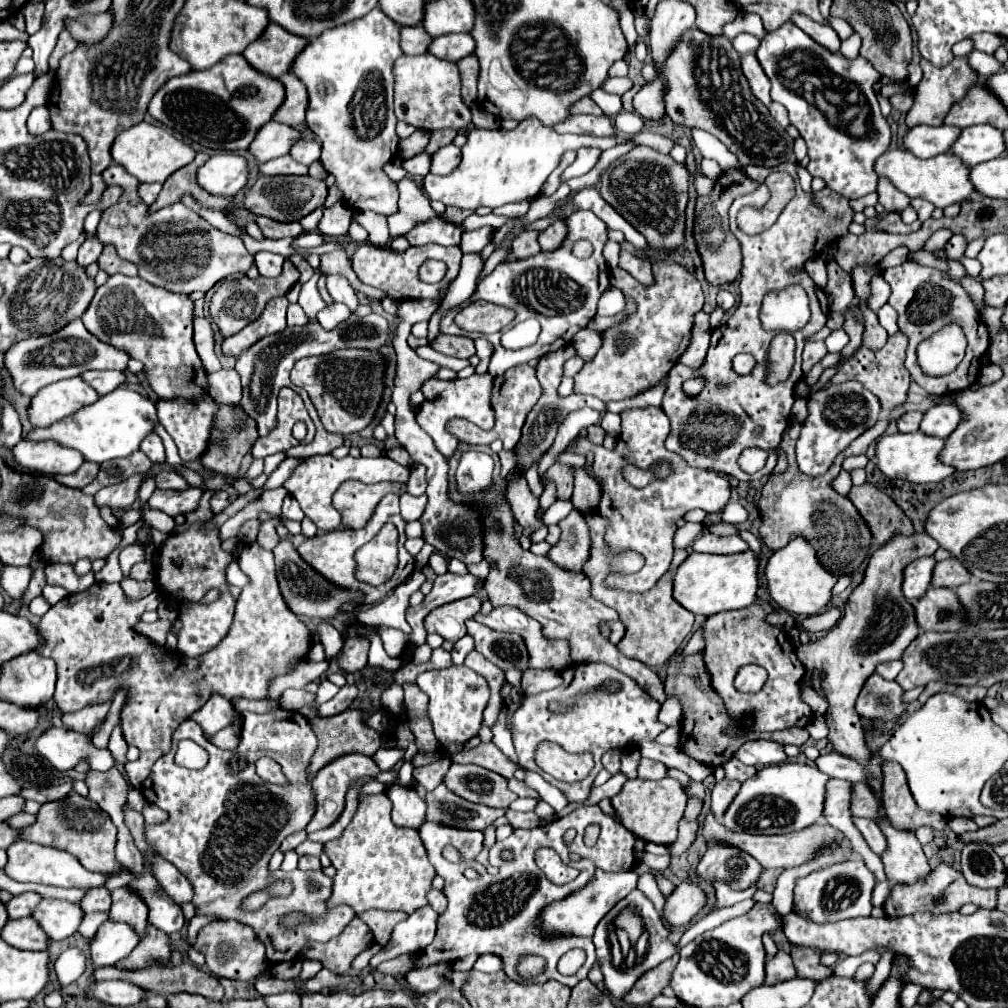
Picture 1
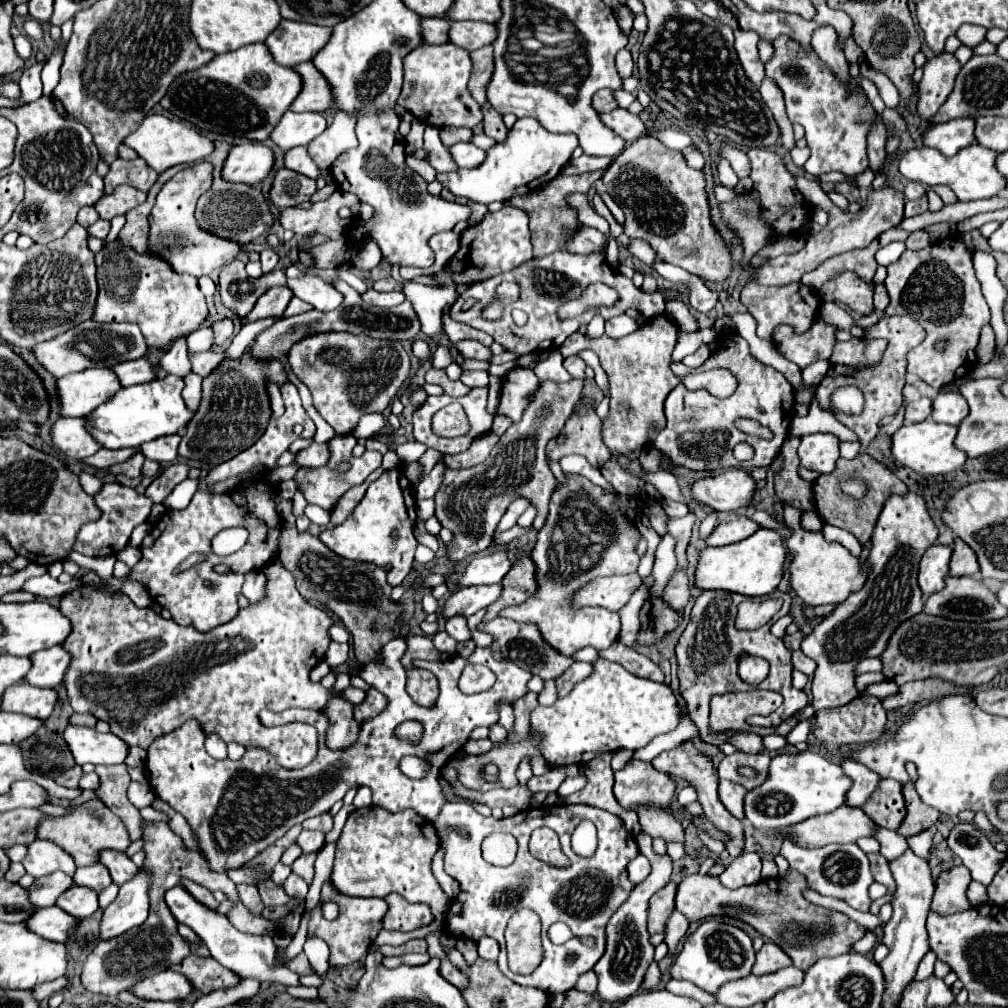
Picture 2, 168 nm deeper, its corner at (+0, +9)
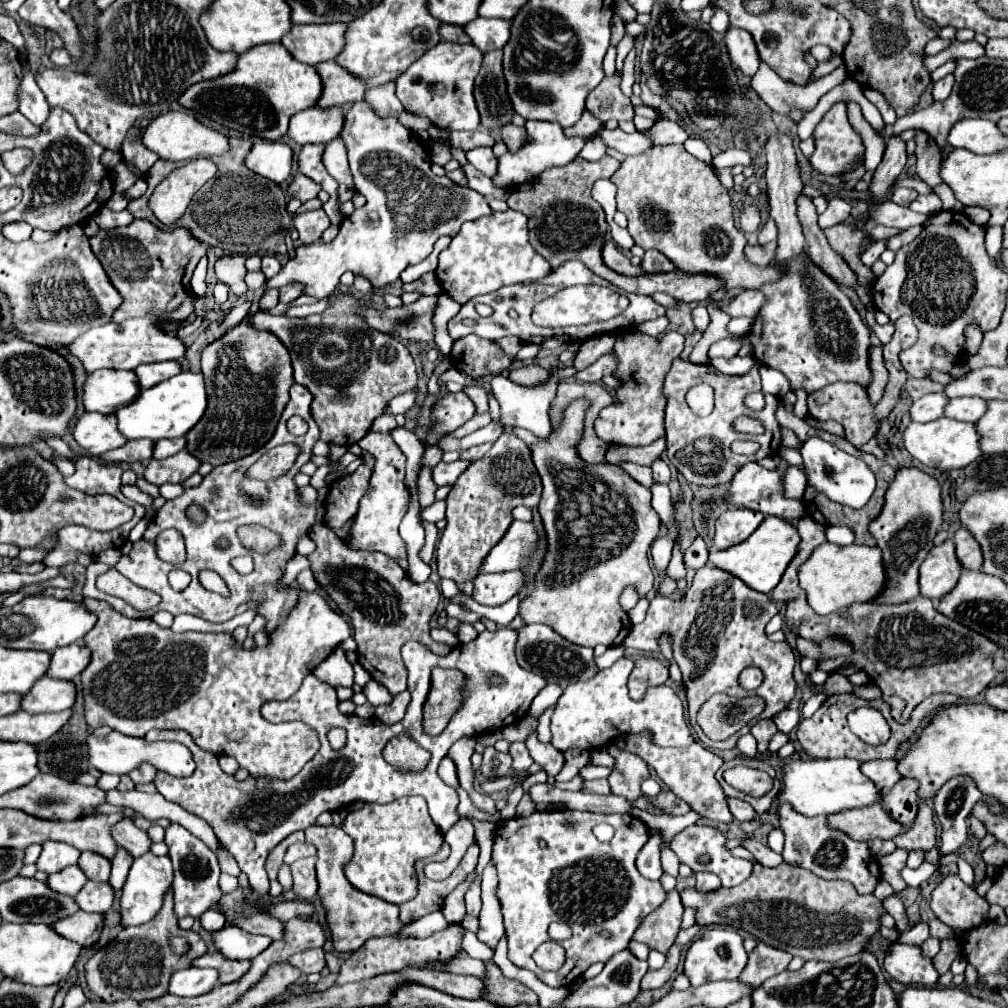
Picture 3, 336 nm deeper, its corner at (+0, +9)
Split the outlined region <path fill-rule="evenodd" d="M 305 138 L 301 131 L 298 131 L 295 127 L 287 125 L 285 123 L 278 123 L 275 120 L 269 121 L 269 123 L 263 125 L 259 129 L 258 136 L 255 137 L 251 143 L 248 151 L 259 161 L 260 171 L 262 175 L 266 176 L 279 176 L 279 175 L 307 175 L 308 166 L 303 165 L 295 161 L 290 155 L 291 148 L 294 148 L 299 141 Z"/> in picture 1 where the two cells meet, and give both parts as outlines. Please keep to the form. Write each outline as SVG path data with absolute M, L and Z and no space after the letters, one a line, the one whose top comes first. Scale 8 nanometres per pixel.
M275 120L263 125L248 151L260 164L290 154L299 141L305 138L301 131Z
M290 154L287 156L278 157L271 161L266 161L260 165L260 171L262 175L266 176L279 176L279 175L307 175L308 166L303 165L295 161Z

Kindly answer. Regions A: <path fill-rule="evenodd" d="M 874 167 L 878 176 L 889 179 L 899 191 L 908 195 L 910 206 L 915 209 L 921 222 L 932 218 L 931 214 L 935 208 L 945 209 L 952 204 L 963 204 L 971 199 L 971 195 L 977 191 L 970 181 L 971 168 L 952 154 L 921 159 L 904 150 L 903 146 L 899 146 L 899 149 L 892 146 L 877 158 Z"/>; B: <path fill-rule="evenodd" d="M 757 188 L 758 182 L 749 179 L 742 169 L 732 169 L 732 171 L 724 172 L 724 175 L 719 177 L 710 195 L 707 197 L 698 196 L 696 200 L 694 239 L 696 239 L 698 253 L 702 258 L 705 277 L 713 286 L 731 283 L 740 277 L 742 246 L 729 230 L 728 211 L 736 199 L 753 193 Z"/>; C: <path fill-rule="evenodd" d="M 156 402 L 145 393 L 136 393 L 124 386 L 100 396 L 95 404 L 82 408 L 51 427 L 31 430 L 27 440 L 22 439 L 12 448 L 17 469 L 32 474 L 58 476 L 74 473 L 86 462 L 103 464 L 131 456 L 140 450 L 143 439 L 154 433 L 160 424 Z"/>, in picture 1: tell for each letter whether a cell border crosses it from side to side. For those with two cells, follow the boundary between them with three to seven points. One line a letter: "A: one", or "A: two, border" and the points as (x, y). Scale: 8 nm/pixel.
A: two, border (910, 198), (924, 198), (936, 207)
B: one
C: two, border (27, 439), (43, 440), (51, 438), (75, 448), (82, 455), (85, 462)

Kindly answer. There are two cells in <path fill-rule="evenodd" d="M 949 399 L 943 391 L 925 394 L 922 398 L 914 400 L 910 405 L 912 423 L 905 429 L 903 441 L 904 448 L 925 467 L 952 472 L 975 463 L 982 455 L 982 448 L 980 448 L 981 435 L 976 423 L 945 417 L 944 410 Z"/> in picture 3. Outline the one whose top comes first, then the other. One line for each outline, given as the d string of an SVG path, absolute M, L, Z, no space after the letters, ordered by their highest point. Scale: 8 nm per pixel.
M943 391L925 394L922 398L914 400L910 405L912 422L924 423L942 418L949 399Z
M942 416L931 422L912 422L903 434L904 448L913 458L929 468L939 468L941 471L950 471L966 468L982 455L980 448L981 435L976 428L976 423L952 420Z

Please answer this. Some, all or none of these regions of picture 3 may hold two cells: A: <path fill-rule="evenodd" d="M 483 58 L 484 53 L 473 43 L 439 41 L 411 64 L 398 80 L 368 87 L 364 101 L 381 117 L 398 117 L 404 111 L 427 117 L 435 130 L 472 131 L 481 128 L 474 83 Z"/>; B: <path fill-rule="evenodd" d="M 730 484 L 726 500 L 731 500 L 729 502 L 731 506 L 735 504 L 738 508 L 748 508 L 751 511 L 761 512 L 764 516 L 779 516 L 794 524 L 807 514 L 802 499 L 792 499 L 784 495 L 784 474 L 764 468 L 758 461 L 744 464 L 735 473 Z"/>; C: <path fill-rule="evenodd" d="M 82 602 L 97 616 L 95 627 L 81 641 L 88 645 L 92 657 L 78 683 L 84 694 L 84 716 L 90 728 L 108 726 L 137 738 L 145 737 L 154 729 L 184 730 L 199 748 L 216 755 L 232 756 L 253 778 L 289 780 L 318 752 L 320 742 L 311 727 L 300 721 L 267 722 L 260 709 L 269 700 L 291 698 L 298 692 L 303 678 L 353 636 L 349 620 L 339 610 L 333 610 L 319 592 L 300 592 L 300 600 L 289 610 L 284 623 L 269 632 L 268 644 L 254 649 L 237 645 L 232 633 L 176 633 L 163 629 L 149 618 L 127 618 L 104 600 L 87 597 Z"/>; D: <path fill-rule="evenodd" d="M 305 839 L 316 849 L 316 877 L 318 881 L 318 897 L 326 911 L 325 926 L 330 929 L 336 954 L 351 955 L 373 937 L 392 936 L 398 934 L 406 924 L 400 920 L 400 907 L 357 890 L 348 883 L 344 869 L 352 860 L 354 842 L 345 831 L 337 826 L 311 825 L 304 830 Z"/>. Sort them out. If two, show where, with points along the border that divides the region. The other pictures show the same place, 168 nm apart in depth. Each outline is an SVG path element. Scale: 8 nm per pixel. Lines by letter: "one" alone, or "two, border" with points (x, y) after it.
A: two, border (396, 81), (395, 94), (404, 110)
B: one
C: one
D: one

